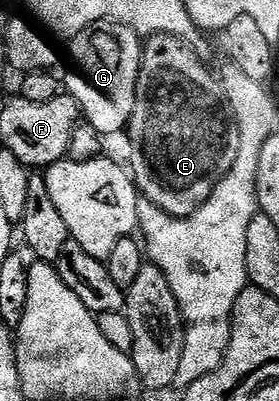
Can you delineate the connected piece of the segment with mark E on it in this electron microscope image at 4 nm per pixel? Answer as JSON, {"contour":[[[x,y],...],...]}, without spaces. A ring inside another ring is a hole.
{"contour":[[[151,34],[142,43],[142,67],[136,80],[136,108],[132,108],[130,134],[130,166],[134,184],[141,197],[174,218],[187,218],[212,196],[216,184],[236,161],[240,136],[227,101],[220,93],[220,82],[206,67],[198,53],[179,38],[167,34]]]}

